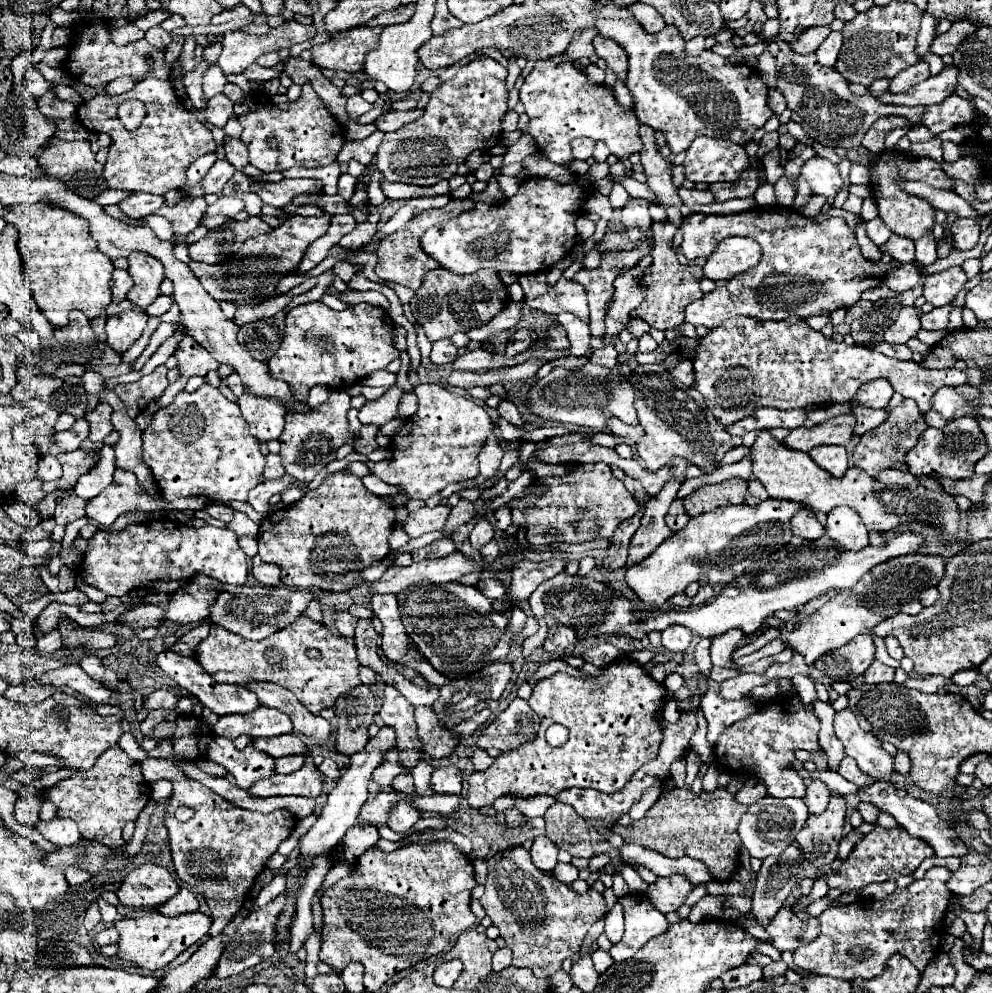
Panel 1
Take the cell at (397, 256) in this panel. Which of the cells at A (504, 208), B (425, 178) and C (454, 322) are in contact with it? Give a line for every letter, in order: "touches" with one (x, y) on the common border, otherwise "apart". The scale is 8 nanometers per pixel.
A: touches (434, 224)
B: apart
C: touches (423, 276)

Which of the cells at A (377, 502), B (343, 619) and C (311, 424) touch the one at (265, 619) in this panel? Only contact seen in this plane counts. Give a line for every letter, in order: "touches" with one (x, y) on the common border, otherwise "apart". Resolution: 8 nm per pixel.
A: touches (304, 588)
B: apart
C: apart

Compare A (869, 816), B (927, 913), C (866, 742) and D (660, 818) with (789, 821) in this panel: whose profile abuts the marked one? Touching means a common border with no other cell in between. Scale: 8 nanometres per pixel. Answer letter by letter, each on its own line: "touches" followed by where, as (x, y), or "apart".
A: apart
B: apart
C: apart
D: touches (739, 823)

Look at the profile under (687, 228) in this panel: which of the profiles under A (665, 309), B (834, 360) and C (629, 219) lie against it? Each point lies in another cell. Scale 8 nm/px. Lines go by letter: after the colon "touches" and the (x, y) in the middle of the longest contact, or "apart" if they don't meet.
A: touches (689, 304)
B: touches (758, 318)
C: apart

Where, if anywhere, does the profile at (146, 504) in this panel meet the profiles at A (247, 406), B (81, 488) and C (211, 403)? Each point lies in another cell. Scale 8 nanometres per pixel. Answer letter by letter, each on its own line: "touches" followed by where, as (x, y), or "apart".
A: apart
B: touches (106, 486)
C: touches (181, 497)

